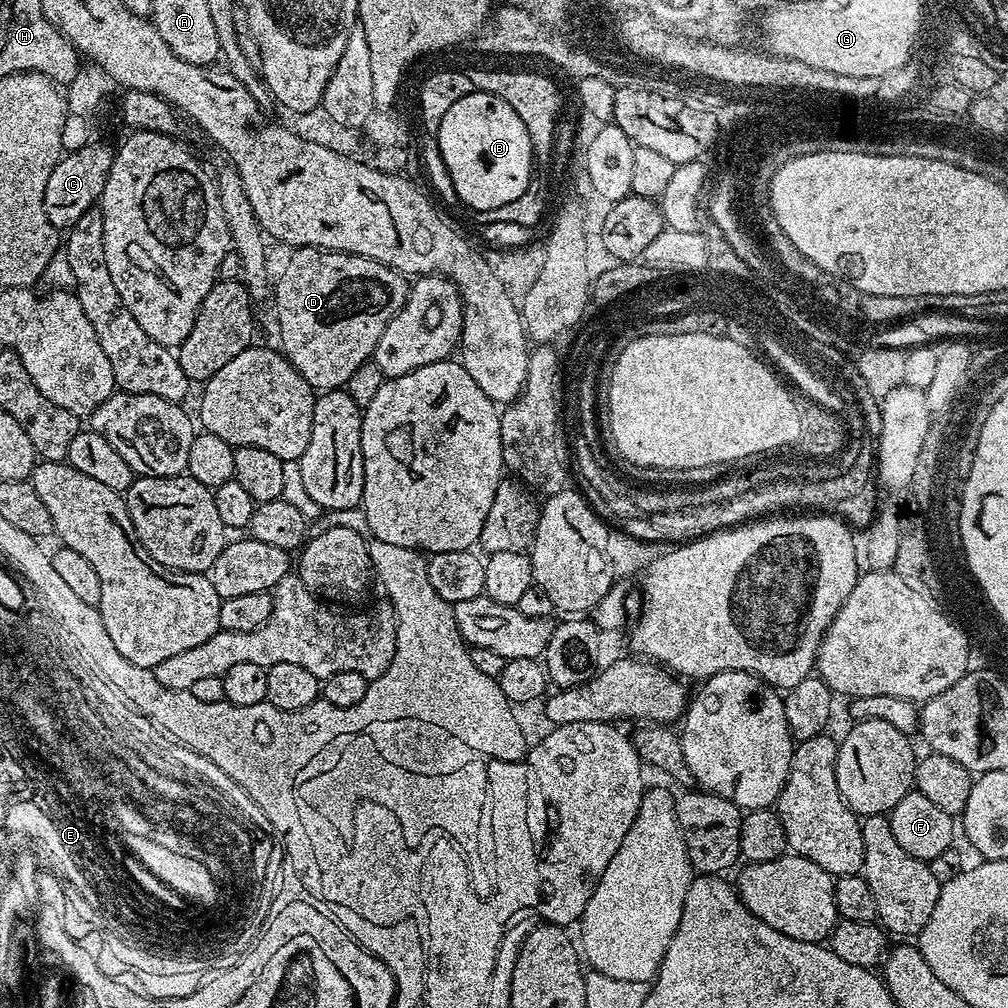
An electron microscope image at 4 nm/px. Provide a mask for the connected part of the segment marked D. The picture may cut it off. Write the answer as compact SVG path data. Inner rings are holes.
M297 248L292 253L290 262L287 263L286 270L280 277L274 280L274 298L276 294L276 324L280 327L280 344L285 356L291 360L292 365L306 378L306 382L313 390L340 390L347 385L348 379L364 363L373 359L378 338L386 330L386 326L398 314L400 307L408 300L410 284L405 273L396 271L395 268L387 268L385 264L379 264L376 260L371 260L368 256L354 256L346 252L330 252L319 248Z

